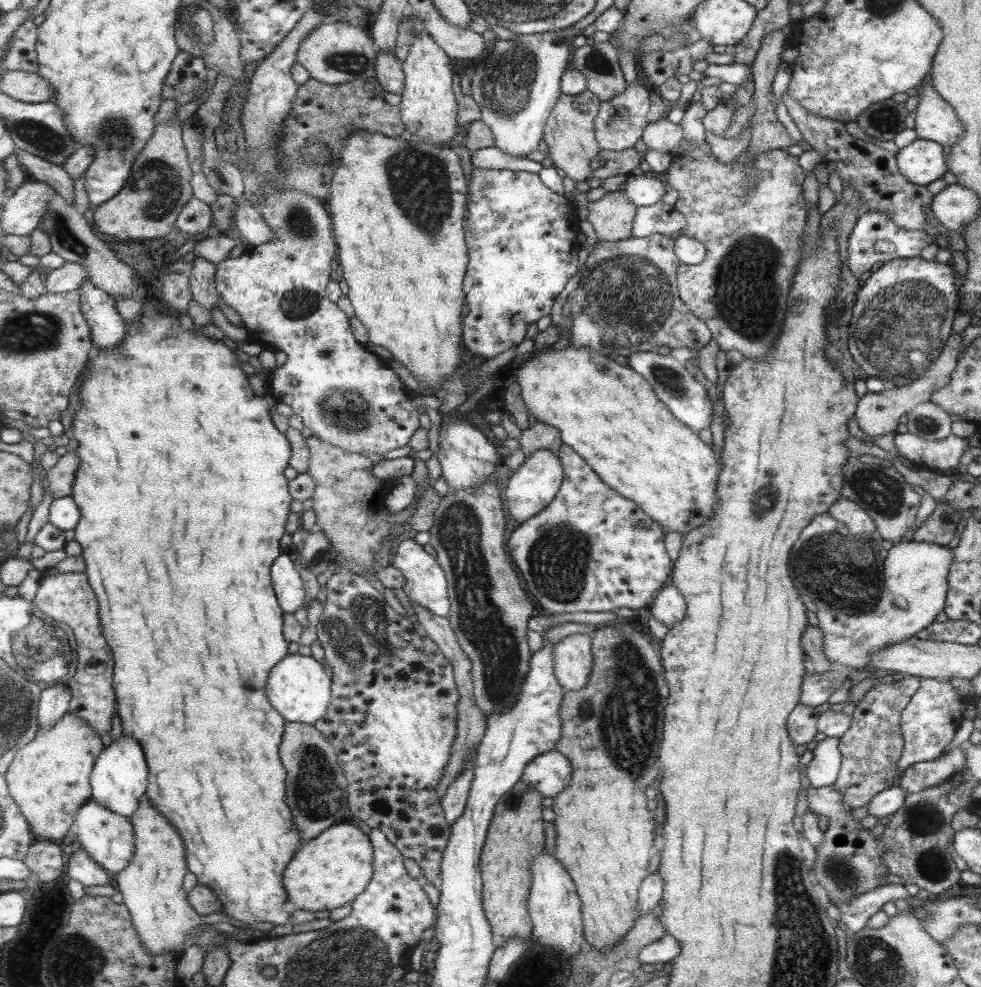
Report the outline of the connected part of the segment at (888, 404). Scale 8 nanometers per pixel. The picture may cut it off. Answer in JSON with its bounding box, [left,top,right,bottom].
[852,333,962,438]

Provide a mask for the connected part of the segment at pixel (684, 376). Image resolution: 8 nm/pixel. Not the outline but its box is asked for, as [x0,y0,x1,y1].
[627,351,713,432]

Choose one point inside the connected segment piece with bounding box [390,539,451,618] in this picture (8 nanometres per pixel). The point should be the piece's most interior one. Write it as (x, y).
(423, 583)

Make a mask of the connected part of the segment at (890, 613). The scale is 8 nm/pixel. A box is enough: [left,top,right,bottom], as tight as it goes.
[815,540,955,668]

